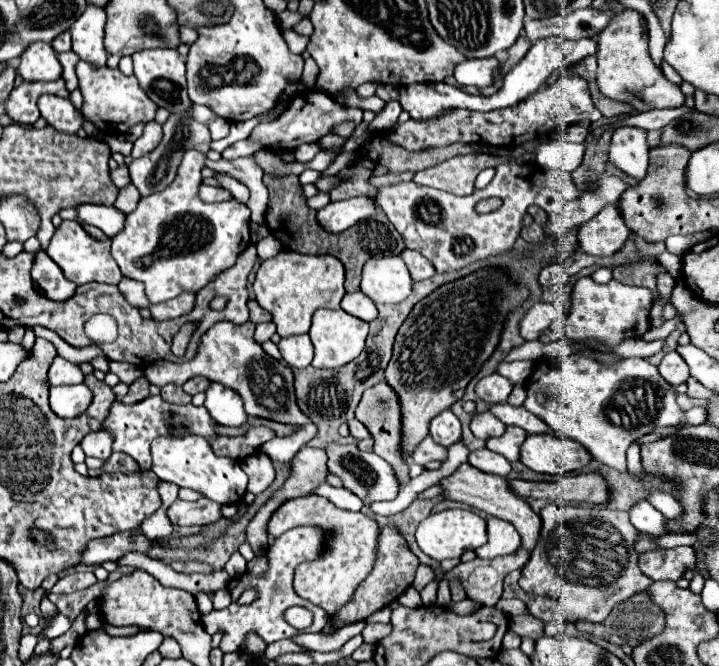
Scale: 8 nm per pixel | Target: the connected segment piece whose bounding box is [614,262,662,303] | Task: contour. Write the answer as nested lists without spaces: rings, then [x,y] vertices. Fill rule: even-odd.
[[[638,262],[638,264],[628,264],[628,266],[618,266],[614,268],[614,280],[630,286],[644,286],[654,293],[654,303],[660,297],[656,292],[656,274],[662,270],[658,264],[648,264],[648,262]]]

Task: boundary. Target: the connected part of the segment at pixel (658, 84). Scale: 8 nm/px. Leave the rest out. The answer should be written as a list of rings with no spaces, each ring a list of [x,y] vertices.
[[[624,8],[620,14],[614,14],[608,22],[608,26],[600,32],[598,36],[598,74],[596,74],[596,82],[600,92],[610,98],[610,100],[618,100],[618,102],[626,102],[630,106],[634,106],[636,112],[646,112],[646,110],[654,110],[654,108],[678,108],[684,104],[684,94],[682,90],[672,84],[670,80],[664,78],[664,74],[654,66],[650,52],[648,52],[648,28],[646,28],[646,20],[638,10],[630,10]]]

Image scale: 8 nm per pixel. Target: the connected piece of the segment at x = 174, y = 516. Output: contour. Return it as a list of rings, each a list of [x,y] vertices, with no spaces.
[[[200,498],[196,502],[176,500],[166,510],[166,516],[172,524],[178,524],[178,526],[206,526],[206,524],[218,522],[222,518],[222,512],[220,512],[220,504]]]

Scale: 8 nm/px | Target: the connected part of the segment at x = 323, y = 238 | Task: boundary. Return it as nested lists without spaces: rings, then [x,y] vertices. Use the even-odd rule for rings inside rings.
[[[264,174],[264,184],[270,190],[270,202],[268,202],[268,214],[266,214],[266,224],[268,224],[270,234],[274,234],[286,250],[294,250],[300,254],[330,254],[330,256],[338,258],[346,270],[346,284],[344,284],[346,292],[360,290],[360,272],[362,272],[364,262],[374,256],[372,246],[378,248],[376,250],[378,254],[386,254],[388,242],[392,242],[392,246],[390,246],[392,256],[400,254],[404,250],[402,236],[396,232],[396,228],[392,228],[392,224],[384,216],[384,212],[376,212],[370,218],[360,220],[358,224],[354,224],[352,228],[348,228],[342,234],[330,234],[324,228],[320,228],[320,224],[316,220],[316,210],[310,210],[306,206],[306,198],[302,196],[298,176]],[[388,236],[390,236],[390,240],[386,240]]]

